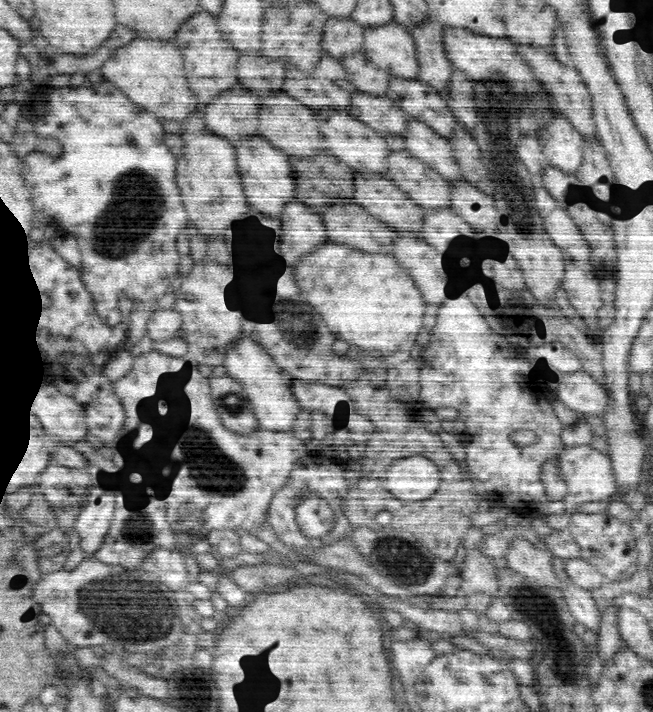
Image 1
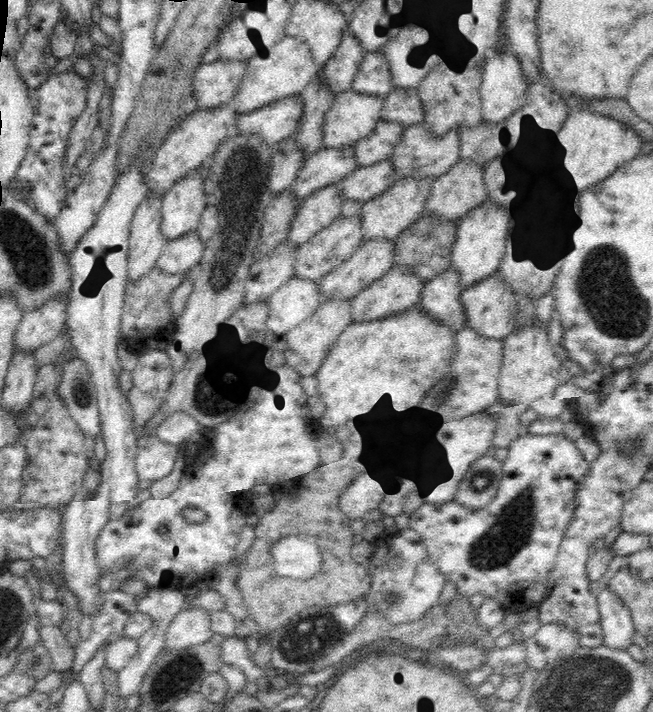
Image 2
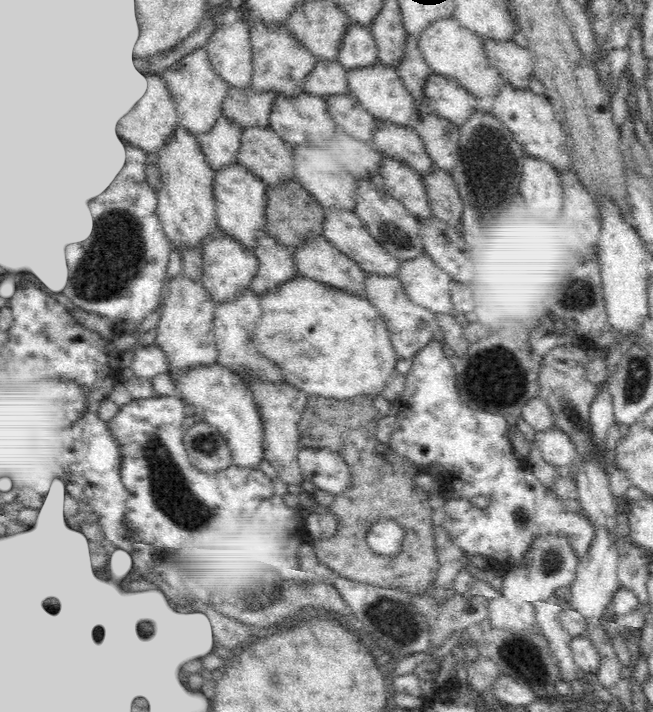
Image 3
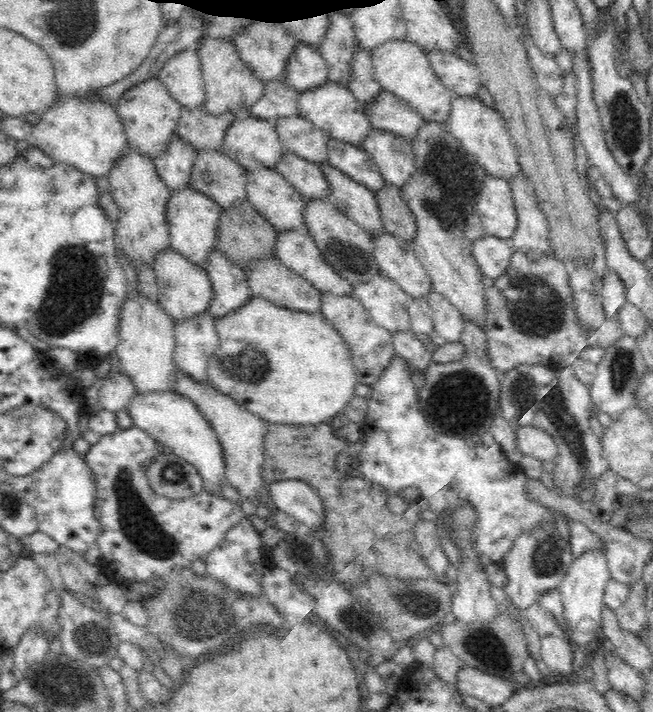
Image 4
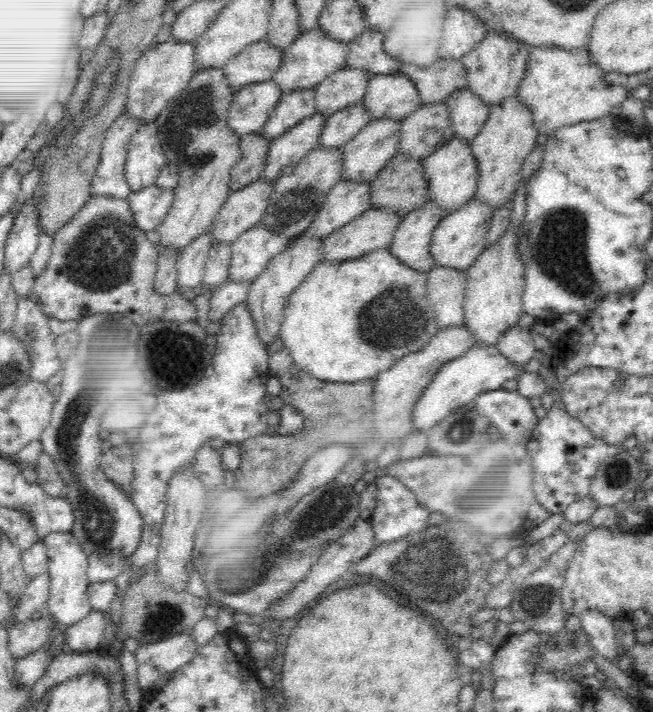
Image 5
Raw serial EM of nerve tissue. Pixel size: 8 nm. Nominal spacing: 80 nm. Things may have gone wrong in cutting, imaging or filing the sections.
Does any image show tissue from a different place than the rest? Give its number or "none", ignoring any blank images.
none

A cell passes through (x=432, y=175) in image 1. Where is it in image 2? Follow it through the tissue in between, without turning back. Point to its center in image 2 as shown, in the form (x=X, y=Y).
(x=326, y=252)

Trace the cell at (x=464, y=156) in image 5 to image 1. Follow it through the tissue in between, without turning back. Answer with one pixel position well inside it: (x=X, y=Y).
(x=269, y=183)

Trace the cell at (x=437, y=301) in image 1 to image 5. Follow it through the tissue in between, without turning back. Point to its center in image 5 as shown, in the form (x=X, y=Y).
(x=266, y=297)

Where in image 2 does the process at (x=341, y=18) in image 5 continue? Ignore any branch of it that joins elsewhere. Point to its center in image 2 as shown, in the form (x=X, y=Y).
(x=373, y=79)

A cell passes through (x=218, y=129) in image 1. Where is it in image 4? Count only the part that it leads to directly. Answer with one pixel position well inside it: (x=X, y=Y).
(x=175, y=166)

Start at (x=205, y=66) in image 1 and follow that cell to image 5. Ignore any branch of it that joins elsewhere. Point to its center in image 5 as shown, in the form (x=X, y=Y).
(x=494, y=68)

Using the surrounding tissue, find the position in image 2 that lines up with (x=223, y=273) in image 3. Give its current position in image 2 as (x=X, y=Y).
(x=499, y=300)

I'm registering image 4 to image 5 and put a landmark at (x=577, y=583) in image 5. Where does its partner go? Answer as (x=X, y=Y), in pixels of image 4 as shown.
(x=50, y=617)

